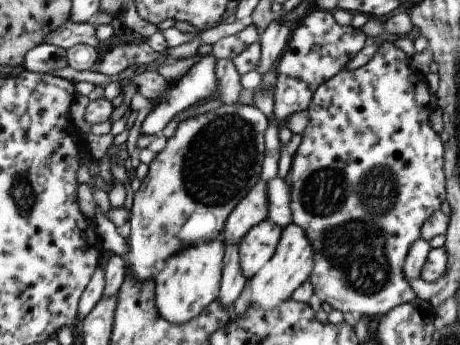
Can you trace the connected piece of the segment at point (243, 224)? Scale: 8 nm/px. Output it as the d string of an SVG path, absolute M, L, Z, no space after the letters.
M260 179L228 217L220 235L226 245L239 243L252 227L265 220L268 205L268 181Z

